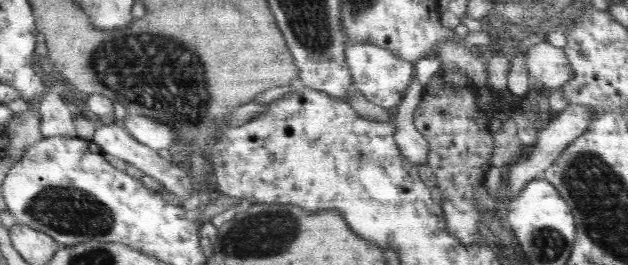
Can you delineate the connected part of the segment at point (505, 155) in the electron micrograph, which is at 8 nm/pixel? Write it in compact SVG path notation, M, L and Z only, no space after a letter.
M510 117L499 131L490 129L493 149L491 155L491 165L502 167L506 164L515 162L524 152L527 152L527 147L518 139L517 124Z

